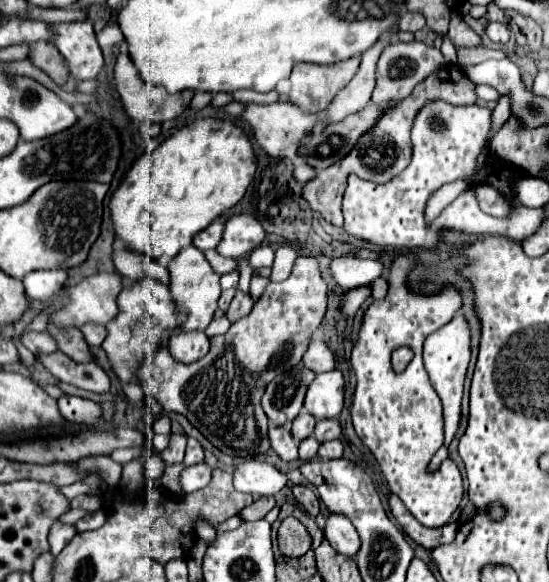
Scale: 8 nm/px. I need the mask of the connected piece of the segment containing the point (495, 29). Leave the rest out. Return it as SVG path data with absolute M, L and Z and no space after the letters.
M491 23L487 27L487 37L493 43L507 43L509 41L509 29L503 23Z

